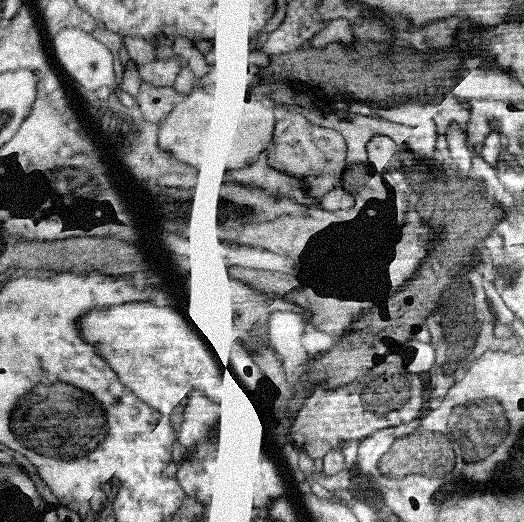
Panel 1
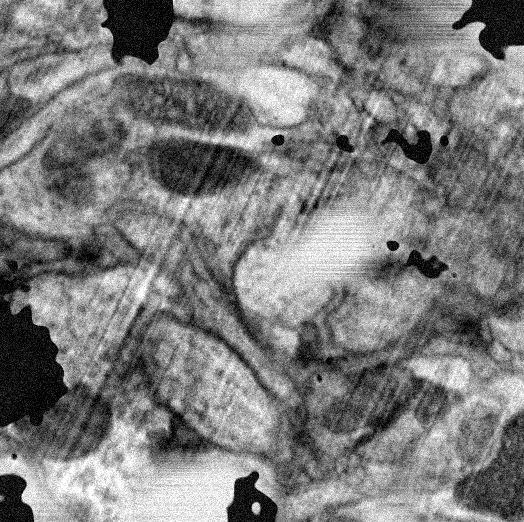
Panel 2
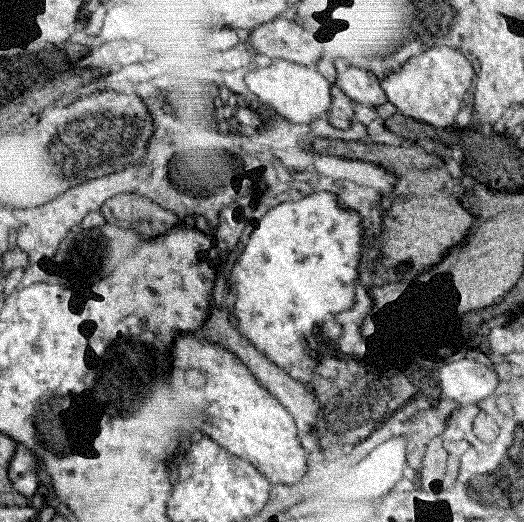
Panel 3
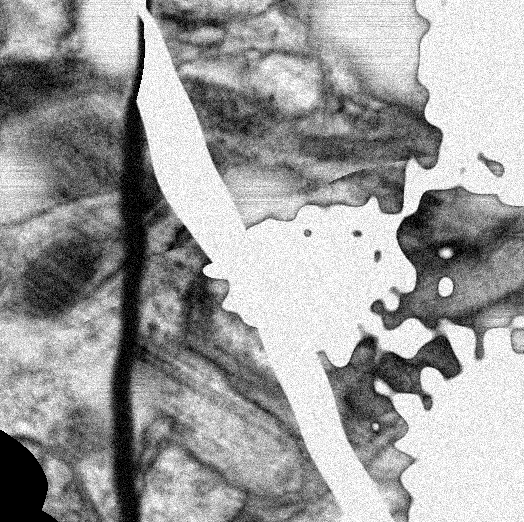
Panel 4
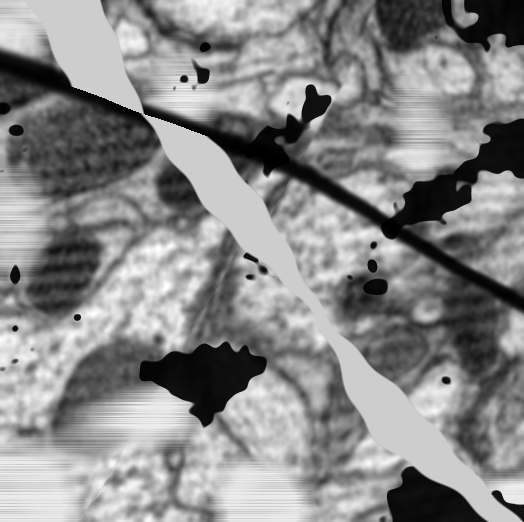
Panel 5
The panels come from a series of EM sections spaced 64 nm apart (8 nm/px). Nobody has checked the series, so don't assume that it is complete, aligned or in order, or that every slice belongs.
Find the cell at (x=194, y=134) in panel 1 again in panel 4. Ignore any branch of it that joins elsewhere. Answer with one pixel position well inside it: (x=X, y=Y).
(x=297, y=86)

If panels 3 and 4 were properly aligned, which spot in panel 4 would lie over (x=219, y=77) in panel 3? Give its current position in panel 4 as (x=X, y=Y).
(x=203, y=73)

